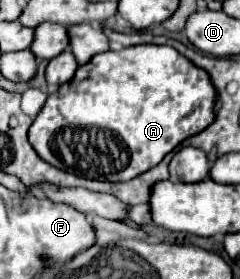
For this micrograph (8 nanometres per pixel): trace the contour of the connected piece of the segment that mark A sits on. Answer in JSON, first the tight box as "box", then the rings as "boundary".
{"box":[28,45,216,181],"boundary":[[[134,45],[134,47],[124,47],[120,51],[106,51],[100,55],[94,55],[88,63],[80,65],[76,69],[76,75],[88,75],[82,81],[72,79],[68,83],[62,83],[56,93],[50,93],[44,107],[40,109],[40,113],[36,115],[28,137],[32,147],[36,149],[36,153],[50,165],[68,171],[72,175],[80,175],[86,179],[102,179],[102,181],[128,181],[134,179],[138,175],[142,175],[144,171],[152,169],[154,165],[158,165],[178,143],[182,143],[186,137],[196,135],[198,131],[202,131],[204,127],[208,127],[214,121],[214,97],[216,97],[216,89],[212,87],[212,81],[208,79],[208,73],[196,65],[192,65],[184,55],[176,53],[172,47],[168,45]]]}

